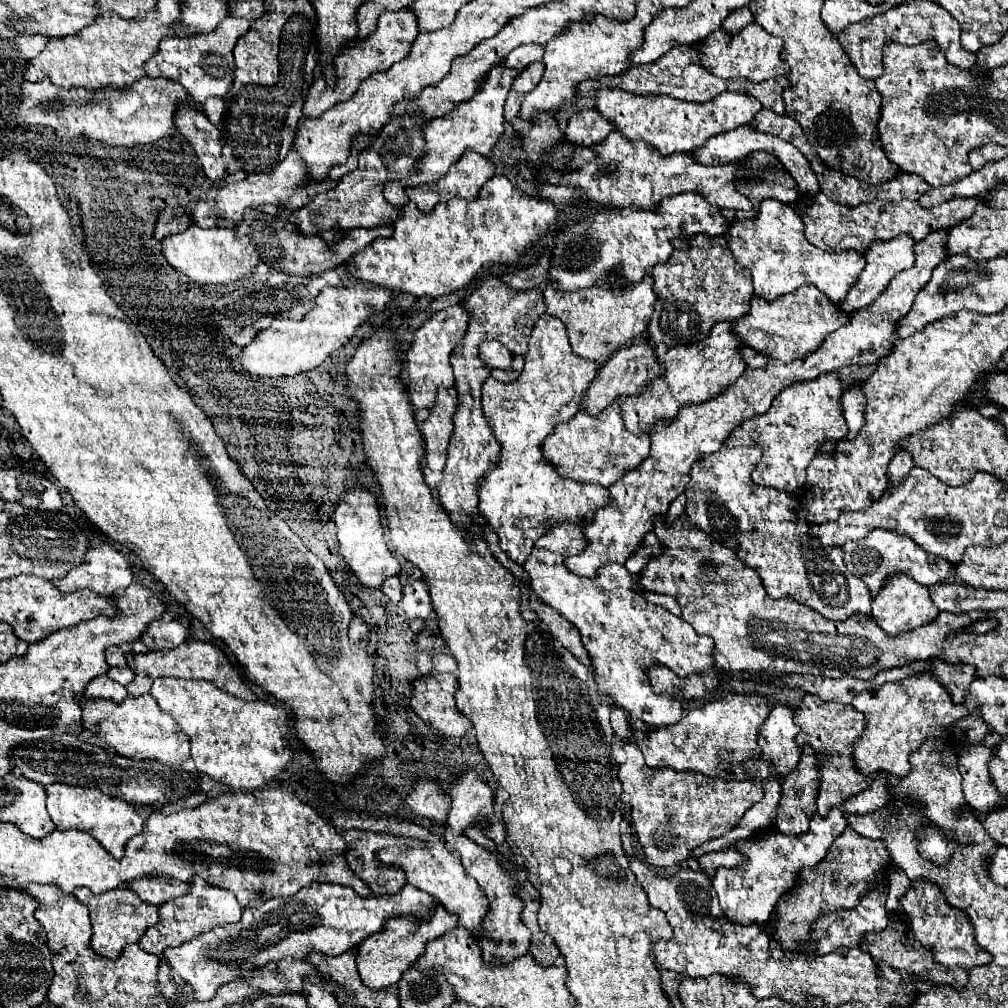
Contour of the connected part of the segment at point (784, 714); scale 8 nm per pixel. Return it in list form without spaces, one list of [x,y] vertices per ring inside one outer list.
[[[776,704],[758,732],[762,756],[774,764],[774,772],[780,778],[784,778],[796,766],[802,752],[796,744],[798,726],[794,722],[794,714],[796,708],[788,704]]]

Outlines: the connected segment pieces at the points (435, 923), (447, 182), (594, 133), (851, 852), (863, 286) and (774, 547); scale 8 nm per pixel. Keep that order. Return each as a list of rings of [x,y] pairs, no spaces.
[[[440,902],[436,904],[430,918],[420,918],[420,922],[414,922],[414,920],[416,920],[414,916],[402,916],[402,918],[392,916],[386,920],[384,930],[380,934],[372,934],[360,942],[358,954],[356,954],[356,964],[358,964],[360,978],[366,986],[376,988],[376,990],[394,986],[394,982],[400,980],[402,972],[408,970],[412,966],[412,962],[416,962],[416,958],[420,958],[420,954],[424,952],[424,948],[430,940],[440,938],[442,934],[446,934],[448,930],[454,930],[458,926],[458,918],[454,918],[454,914],[446,912]]]
[[[466,150],[462,158],[442,176],[438,182],[408,186],[406,196],[420,208],[432,210],[438,202],[448,202],[452,198],[474,200],[478,198],[480,188],[496,172],[494,162],[488,156],[482,156],[474,150]]]
[[[588,108],[588,110],[580,110],[570,116],[565,136],[570,142],[594,146],[594,144],[602,142],[612,130],[614,130],[614,126],[610,126],[610,122],[606,122],[606,118],[602,118],[602,114],[598,114],[598,110]]]
[[[846,828],[834,840],[820,866],[802,870],[802,874],[798,874],[796,878],[794,888],[782,894],[782,898],[776,902],[776,920],[770,924],[770,936],[774,938],[774,958],[784,958],[786,952],[794,952],[798,956],[808,958],[814,956],[816,944],[810,940],[812,922],[826,912],[852,910],[854,906],[858,906],[864,894],[868,894],[868,888],[874,886],[874,882],[878,880],[878,872],[884,870],[890,862],[892,858],[884,842],[862,838],[852,828]]]
[[[900,234],[898,238],[892,238],[890,242],[874,242],[870,246],[870,250],[866,250],[866,268],[862,270],[856,286],[848,292],[848,296],[840,304],[840,308],[844,312],[854,312],[856,308],[870,306],[898,272],[914,266],[914,244],[916,242],[914,242],[914,238],[910,238],[910,234]]]
[[[730,446],[702,456],[690,470],[690,482],[684,492],[688,498],[686,518],[752,566],[770,598],[792,596],[828,620],[846,620],[854,612],[870,614],[872,596],[866,584],[846,570],[840,546],[822,546],[818,539],[808,536],[800,500],[784,490],[766,490],[766,486],[750,482],[758,458],[762,458],[758,448]]]

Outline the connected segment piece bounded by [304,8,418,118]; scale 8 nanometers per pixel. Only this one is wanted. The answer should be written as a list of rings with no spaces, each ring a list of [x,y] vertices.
[[[402,8],[398,12],[382,12],[380,18],[378,18],[378,24],[376,24],[376,30],[370,36],[366,36],[362,40],[356,40],[352,44],[352,48],[346,48],[346,52],[342,52],[338,58],[334,58],[336,76],[338,76],[336,86],[330,88],[322,78],[318,78],[310,86],[310,92],[308,92],[308,98],[306,98],[306,104],[304,104],[304,116],[306,118],[310,118],[310,116],[316,118],[318,114],[328,110],[336,102],[348,100],[358,90],[360,82],[366,80],[370,74],[388,70],[392,64],[406,58],[416,36],[418,36],[418,20],[416,20],[414,10]]]

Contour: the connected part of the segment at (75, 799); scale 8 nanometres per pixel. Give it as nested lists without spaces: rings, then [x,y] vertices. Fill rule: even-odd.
[[[50,784],[50,786],[46,786],[46,794],[48,794],[48,800],[46,800],[48,814],[58,830],[76,828],[76,830],[88,832],[102,846],[106,846],[106,850],[116,858],[124,856],[126,840],[140,834],[142,826],[146,824],[144,818],[134,810],[134,806],[130,806],[128,802],[122,802],[120,798],[106,796],[100,790],[66,786],[66,784]]]

